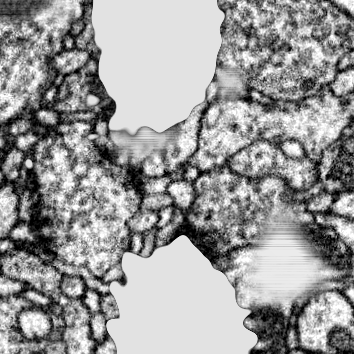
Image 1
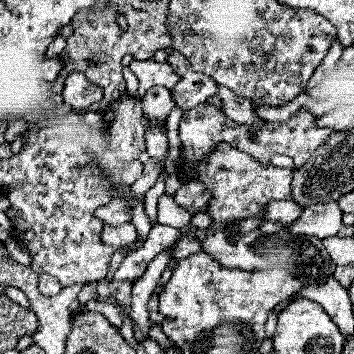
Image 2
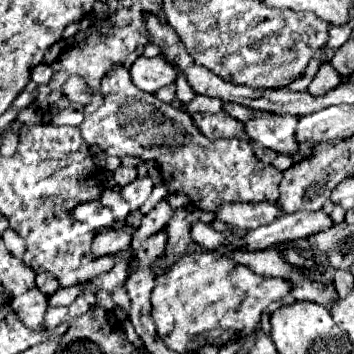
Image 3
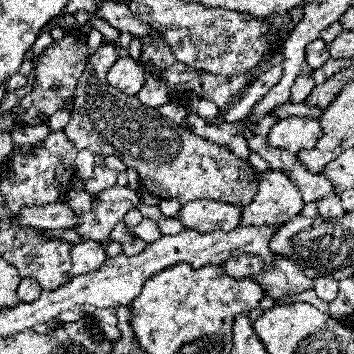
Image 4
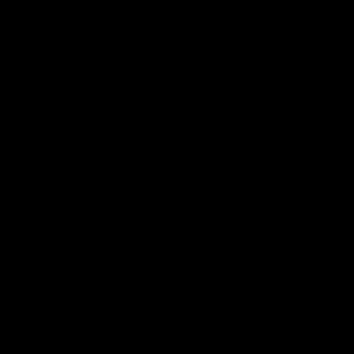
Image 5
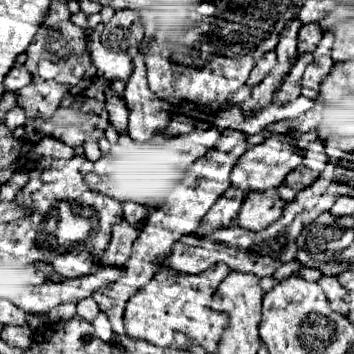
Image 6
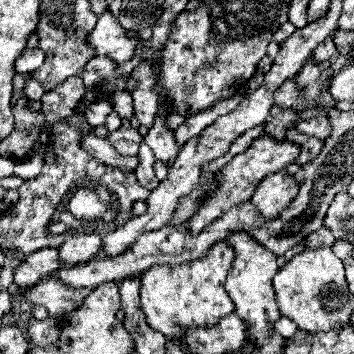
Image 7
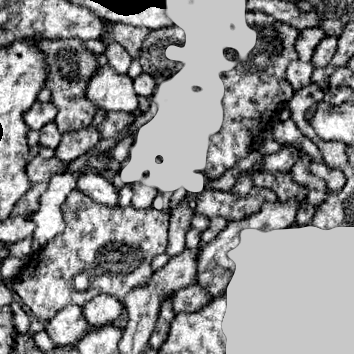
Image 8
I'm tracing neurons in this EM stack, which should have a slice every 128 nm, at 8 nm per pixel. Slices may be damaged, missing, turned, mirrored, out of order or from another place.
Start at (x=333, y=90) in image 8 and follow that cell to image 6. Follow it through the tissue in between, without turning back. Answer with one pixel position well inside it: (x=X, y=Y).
(x=318, y=71)

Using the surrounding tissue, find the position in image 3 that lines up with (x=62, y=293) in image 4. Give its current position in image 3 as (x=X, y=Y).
(x=76, y=286)

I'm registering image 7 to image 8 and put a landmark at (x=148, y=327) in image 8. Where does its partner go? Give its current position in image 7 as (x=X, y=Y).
(x=121, y=276)

